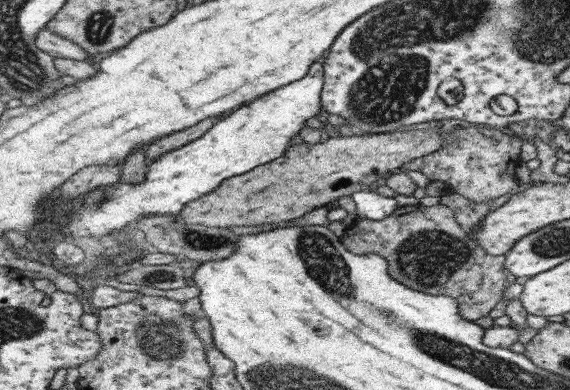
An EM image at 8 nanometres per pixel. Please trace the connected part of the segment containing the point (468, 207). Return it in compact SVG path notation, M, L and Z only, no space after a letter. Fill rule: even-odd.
M452 191L440 196L440 203L452 208L456 213L458 223L468 229L469 232L472 232L490 214L490 207L496 201L474 202L474 200L466 198L466 196Z

